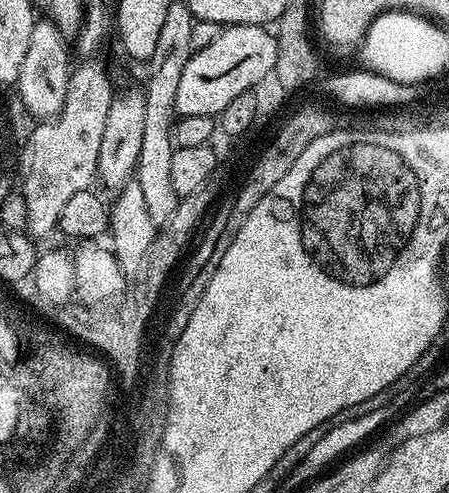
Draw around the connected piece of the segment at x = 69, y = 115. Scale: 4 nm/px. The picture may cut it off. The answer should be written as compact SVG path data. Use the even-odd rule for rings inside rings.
M83 59L71 69L65 107L61 107L57 116L40 120L27 141L26 152L31 153L31 158L27 161L21 192L27 208L26 232L35 239L56 232L65 202L77 191L91 189L91 180L96 180L99 171L101 134L105 132L105 119L109 119L109 107L117 93L111 90L106 67L91 60L95 59Z

